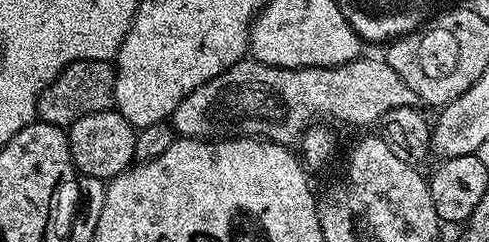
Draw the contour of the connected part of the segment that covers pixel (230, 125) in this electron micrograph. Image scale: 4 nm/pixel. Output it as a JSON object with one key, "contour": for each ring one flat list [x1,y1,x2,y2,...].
{"contour":[[367,54,360,55,358,60,350,60,337,68,278,68,265,66,261,62,244,58,231,68,226,68,217,78,205,82,186,96,169,117,176,133,183,138,210,141,212,138,258,138,272,140,275,144,294,145,308,128,311,120,331,122,340,120,343,124,378,125,379,119,397,106,416,107,417,97,409,86,401,82,401,74,389,66,386,59,374,60]]}

